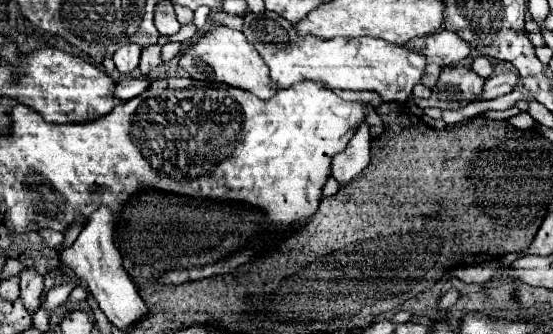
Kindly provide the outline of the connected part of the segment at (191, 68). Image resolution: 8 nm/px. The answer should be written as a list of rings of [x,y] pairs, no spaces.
[[[217,27],[211,35],[199,37],[195,45],[185,47],[185,51],[187,53],[179,57],[179,67],[185,69],[193,79],[233,85],[237,89],[245,89],[257,95],[259,99],[269,99],[279,89],[277,85],[273,85],[273,81],[269,81],[269,67],[241,31],[229,27]]]

